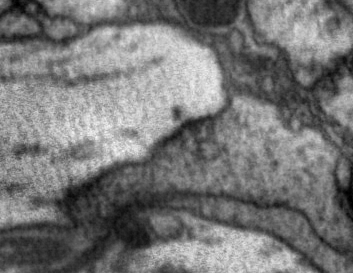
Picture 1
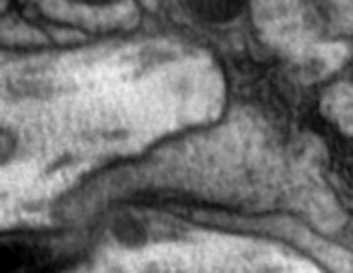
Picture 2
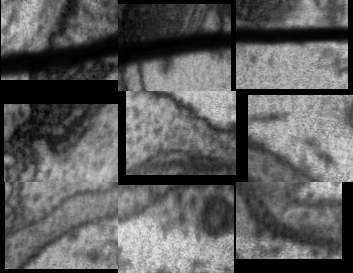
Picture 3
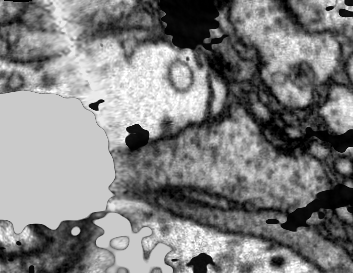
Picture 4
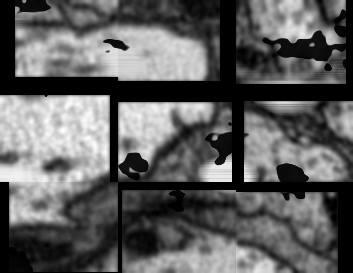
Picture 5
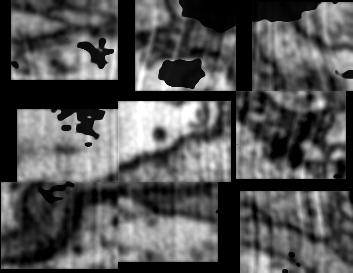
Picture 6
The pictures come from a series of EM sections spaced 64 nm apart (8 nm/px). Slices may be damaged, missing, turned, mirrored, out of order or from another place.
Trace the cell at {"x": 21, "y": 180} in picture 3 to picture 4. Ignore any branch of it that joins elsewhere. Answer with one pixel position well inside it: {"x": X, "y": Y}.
{"x": 322, "y": 152}

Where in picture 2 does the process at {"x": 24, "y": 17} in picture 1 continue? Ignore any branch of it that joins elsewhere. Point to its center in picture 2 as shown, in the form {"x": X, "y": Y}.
{"x": 12, "y": 31}

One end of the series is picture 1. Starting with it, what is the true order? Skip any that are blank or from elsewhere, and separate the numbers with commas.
1, 5, 2, 3, 4, 6

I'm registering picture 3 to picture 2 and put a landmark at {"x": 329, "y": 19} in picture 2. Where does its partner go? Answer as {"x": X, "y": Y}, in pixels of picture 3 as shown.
{"x": 38, "y": 31}

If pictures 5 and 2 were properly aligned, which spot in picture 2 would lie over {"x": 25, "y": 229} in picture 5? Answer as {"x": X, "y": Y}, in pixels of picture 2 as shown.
{"x": 25, "y": 231}

